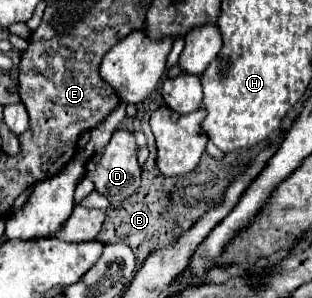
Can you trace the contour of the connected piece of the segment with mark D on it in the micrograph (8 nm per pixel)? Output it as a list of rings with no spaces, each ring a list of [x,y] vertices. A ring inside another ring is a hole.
[[[116,130],[112,140],[104,148],[102,154],[90,158],[86,162],[86,178],[90,178],[96,186],[96,192],[104,194],[110,204],[120,204],[128,196],[132,196],[140,186],[140,166],[136,160],[136,140],[130,130]]]

